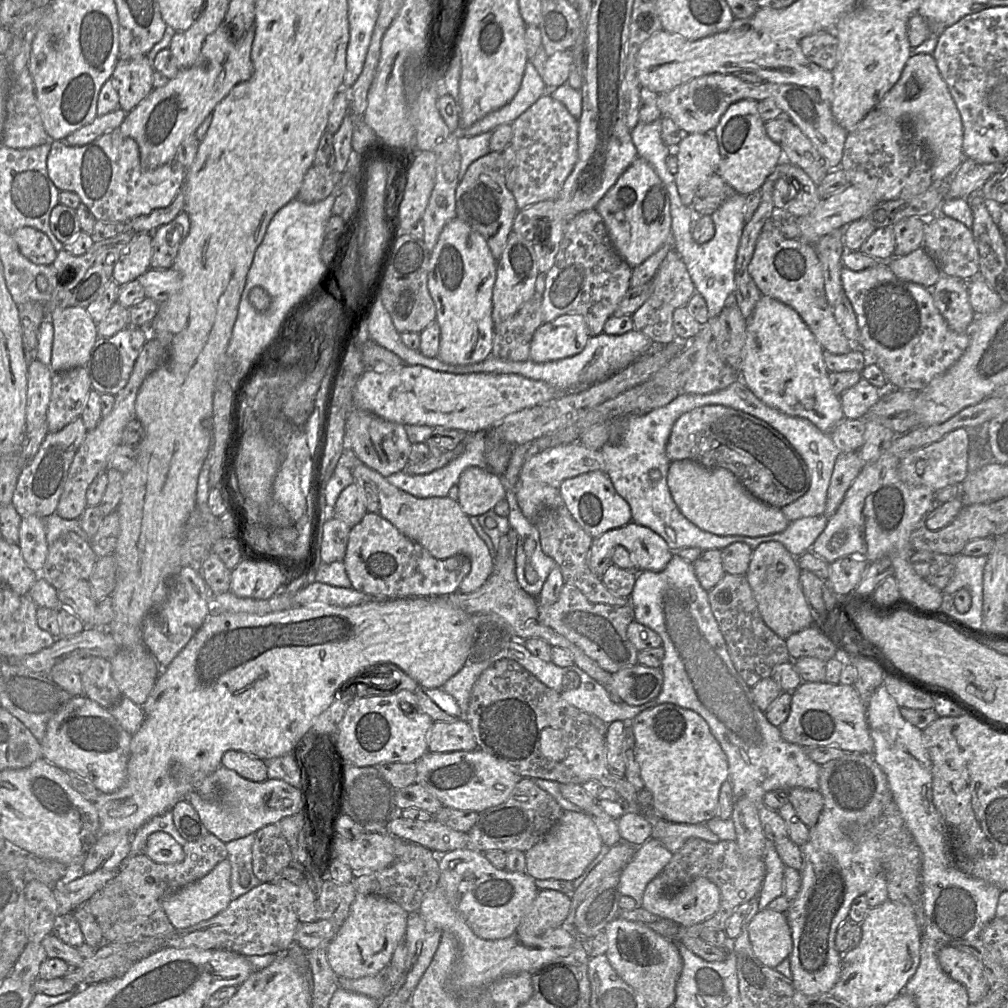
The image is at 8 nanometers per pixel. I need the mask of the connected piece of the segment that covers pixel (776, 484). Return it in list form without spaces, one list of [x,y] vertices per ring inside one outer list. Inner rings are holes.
[[[704,405],[681,415],[671,429],[666,455],[671,462],[691,460],[709,469],[727,469],[753,496],[776,508],[802,497],[811,484],[804,459],[777,429],[727,406]]]

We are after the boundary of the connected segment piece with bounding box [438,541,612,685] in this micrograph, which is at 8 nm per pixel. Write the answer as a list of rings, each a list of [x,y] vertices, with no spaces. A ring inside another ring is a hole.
[[[509,541],[509,555],[503,564],[495,564],[493,561],[493,572],[490,577],[486,580],[486,582],[476,591],[468,594],[463,594],[460,592],[455,592],[446,596],[438,596],[438,597],[447,597],[448,601],[459,609],[463,610],[465,613],[469,615],[480,614],[480,613],[488,613],[488,614],[496,614],[502,617],[507,624],[512,629],[512,635],[517,636],[518,638],[523,639],[524,641],[528,638],[541,638],[549,643],[551,646],[558,646],[564,649],[567,649],[572,658],[574,664],[586,672],[590,677],[596,680],[601,685],[607,685],[610,680],[612,674],[604,669],[602,669],[596,661],[588,657],[584,651],[579,648],[577,645],[569,641],[565,636],[559,634],[554,629],[544,625],[539,617],[538,612],[538,597],[533,597],[529,595],[526,591],[524,591],[519,585],[516,574],[515,574],[515,556],[516,556],[516,546],[511,546]]]

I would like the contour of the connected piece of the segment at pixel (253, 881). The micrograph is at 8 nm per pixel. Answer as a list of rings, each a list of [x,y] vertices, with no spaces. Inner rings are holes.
[[[255,833],[225,843],[228,852],[228,859],[231,864],[230,888],[231,900],[247,893],[261,882],[253,873],[252,869],[252,845],[255,840]],[[246,869],[250,875],[250,882],[247,886],[240,883],[240,870]]]

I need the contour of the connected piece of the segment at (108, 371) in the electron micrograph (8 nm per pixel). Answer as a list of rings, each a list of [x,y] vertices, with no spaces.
[[[127,326],[110,337],[99,336],[86,364],[91,379],[91,388],[100,394],[110,393],[116,396],[127,384],[135,361],[150,336],[147,327]]]

